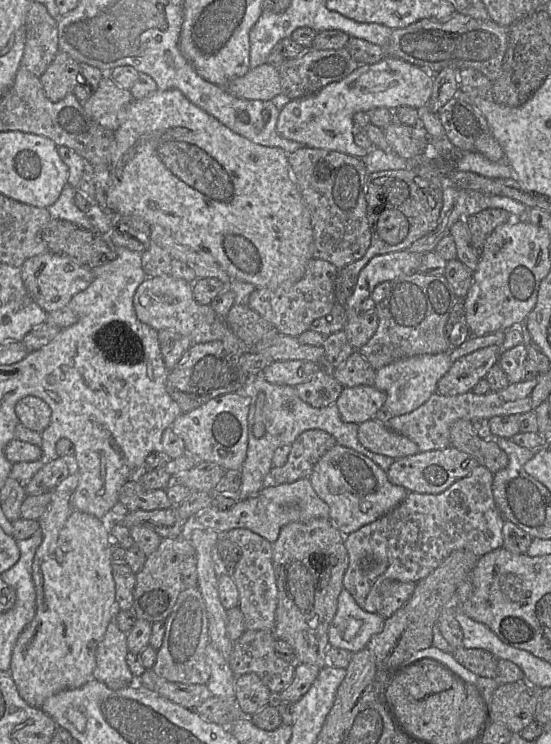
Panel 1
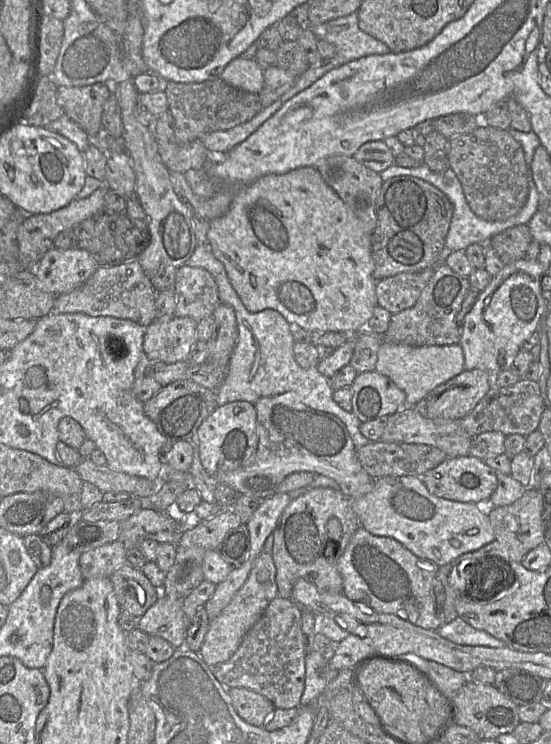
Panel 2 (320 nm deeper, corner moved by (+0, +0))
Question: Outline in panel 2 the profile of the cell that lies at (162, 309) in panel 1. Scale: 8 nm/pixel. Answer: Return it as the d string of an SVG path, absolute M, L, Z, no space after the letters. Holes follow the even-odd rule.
M191 317L154 320L145 328L143 350L151 362L188 361L196 337L197 321Z

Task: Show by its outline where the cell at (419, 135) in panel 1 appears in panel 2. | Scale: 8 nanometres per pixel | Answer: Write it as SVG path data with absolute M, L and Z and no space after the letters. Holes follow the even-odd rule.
M484 123L470 133L449 140L450 168L462 186L470 209L486 221L504 221L516 215L529 196L527 164L521 144L509 133Z

